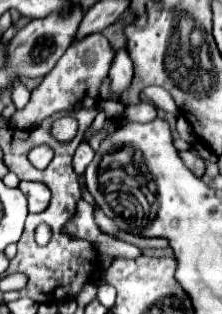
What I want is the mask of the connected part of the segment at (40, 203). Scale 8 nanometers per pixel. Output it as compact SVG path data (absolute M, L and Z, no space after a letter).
M21 182L21 192L29 200L29 212L41 212L49 204L49 188L41 182Z

